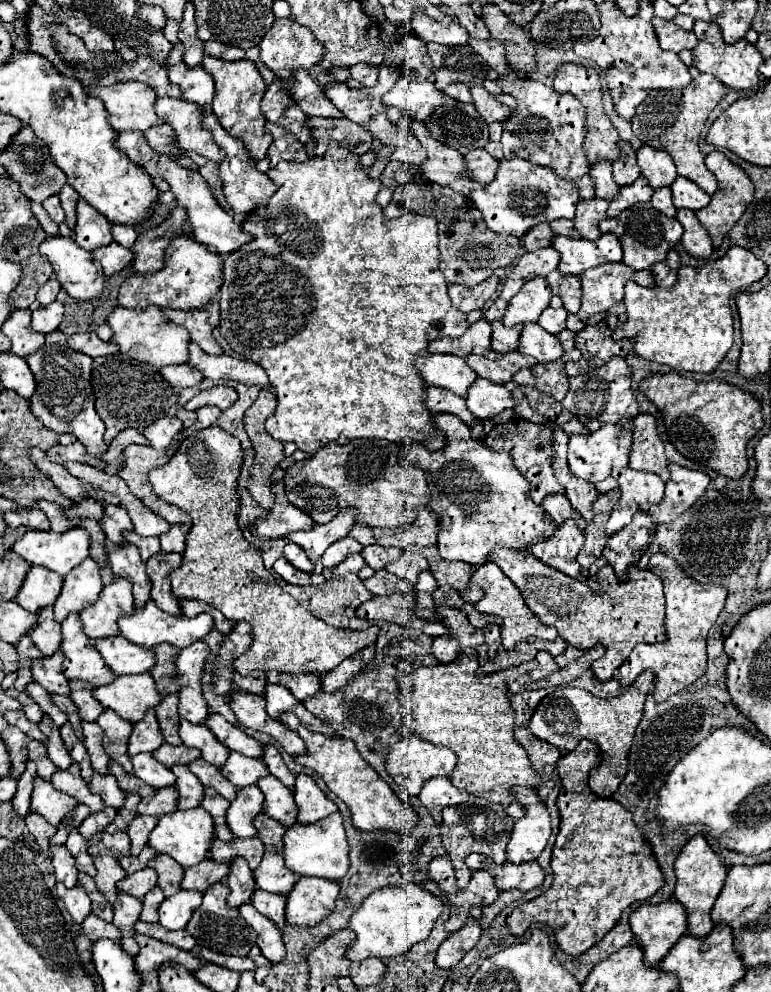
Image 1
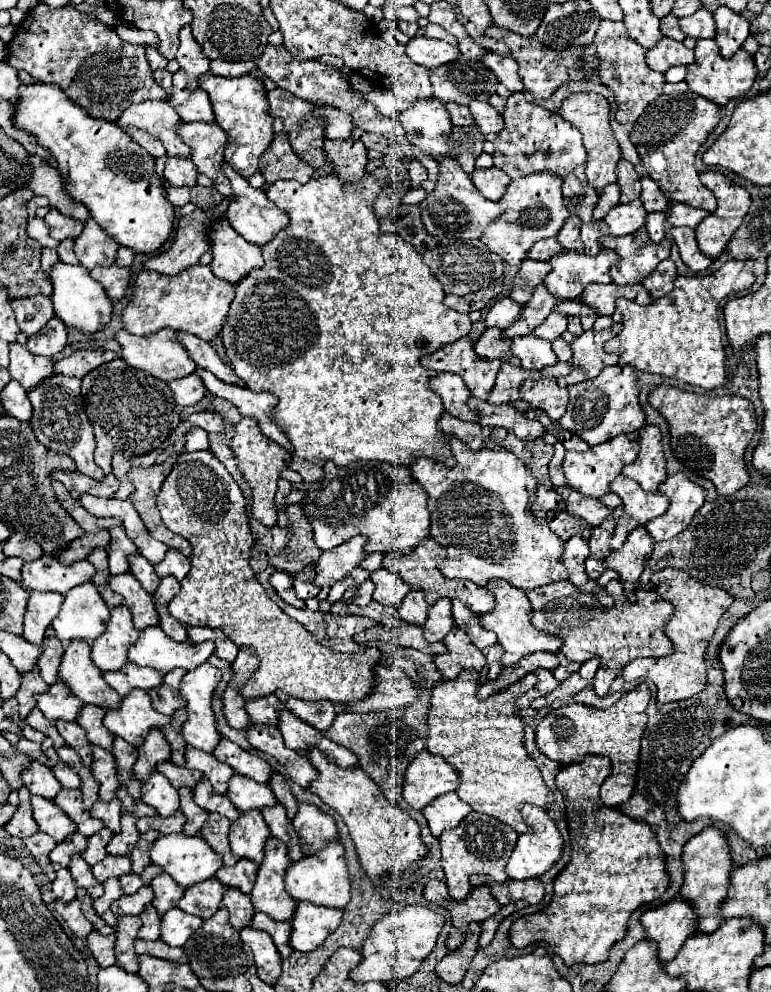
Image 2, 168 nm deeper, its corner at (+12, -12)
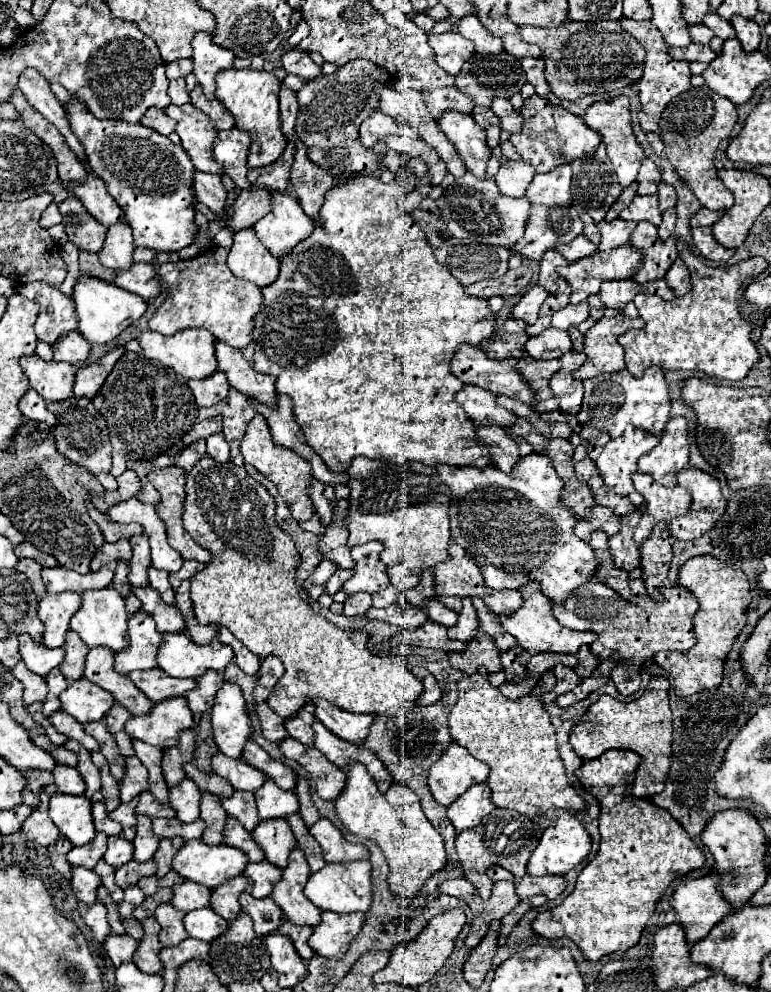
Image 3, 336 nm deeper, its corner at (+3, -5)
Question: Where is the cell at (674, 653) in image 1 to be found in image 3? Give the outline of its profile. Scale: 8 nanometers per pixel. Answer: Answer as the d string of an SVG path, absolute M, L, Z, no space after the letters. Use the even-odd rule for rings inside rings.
M695 556L679 566L677 584L687 588L699 600L699 610L693 616L693 630L697 636L697 644L681 654L681 652L657 652L653 656L653 664L667 670L675 684L675 696L691 696L705 688L715 688L723 680L723 662L727 652L735 640L735 636L745 626L745 610L751 602L749 582L741 570L733 570L723 566L721 560L713 556Z

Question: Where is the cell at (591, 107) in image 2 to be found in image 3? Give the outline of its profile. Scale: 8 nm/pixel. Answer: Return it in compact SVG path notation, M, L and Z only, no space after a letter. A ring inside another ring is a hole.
M615 96L613 100L601 100L591 104L585 114L583 114L583 122L593 128L595 132L601 134L605 146L607 146L607 156L615 168L615 174L619 178L621 186L629 186L639 172L641 160L643 160L643 150L635 140L633 128L631 128L631 112L629 112L629 98L627 96Z

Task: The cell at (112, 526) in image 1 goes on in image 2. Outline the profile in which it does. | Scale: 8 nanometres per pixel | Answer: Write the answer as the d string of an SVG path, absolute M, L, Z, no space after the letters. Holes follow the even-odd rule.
M122 527L110 529L112 541L110 541L110 549L108 549L108 559L110 559L110 573L120 575L120 573L128 573L130 571L130 561L128 557L138 553L138 547L132 543L132 539L126 535L126 531Z

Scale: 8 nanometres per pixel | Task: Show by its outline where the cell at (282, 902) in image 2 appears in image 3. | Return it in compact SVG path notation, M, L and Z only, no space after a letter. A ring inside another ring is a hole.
M293 848L289 854L289 866L285 866L281 882L273 888L271 898L283 910L285 918L293 924L307 924L317 926L321 920L321 910L313 906L303 894L303 886L309 878L311 870L307 860L299 848Z

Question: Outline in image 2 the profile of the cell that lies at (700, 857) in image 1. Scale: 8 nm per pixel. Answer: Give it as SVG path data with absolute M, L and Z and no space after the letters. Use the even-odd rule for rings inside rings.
M716 827L702 829L700 835L694 835L684 845L684 865L686 865L686 873L684 873L684 885L680 889L680 895L694 907L698 915L698 931L712 933L724 921L720 913L720 903L726 899L730 873L736 865L726 835Z

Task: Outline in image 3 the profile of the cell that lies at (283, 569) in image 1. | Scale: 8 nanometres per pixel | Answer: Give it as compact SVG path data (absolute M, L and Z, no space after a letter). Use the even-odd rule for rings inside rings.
M323 560L323 562L319 562L319 566L313 570L313 574L311 574L307 580L303 580L303 588L307 590L307 596L309 596L311 600L317 600L317 598L323 594L325 582L327 582L327 578L329 578L335 570L337 570L337 566L335 566L333 562Z

